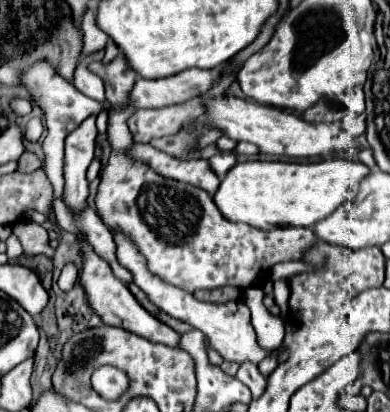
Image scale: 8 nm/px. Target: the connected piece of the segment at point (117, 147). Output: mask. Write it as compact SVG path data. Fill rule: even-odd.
M134 108L110 112L108 140L112 144L112 156L110 156L108 166L102 170L100 186L98 186L94 202L96 202L96 210L98 210L102 224L110 232L122 232L136 244L138 252L146 258L146 266L150 268L150 274L190 294L194 294L196 290L214 290L222 286L234 286L234 288L248 290L264 282L274 264L288 262L288 260L302 260L304 252L314 248L318 238L314 236L310 228L288 226L288 228L274 228L270 232L264 232L264 230L256 230L246 224L232 224L222 218L222 214L214 206L214 200L208 192L196 186L184 184L184 182L158 176L146 164L134 162L130 156L126 156L126 148L130 148L130 142L134 142L126 126L126 120L132 116L132 112Z

